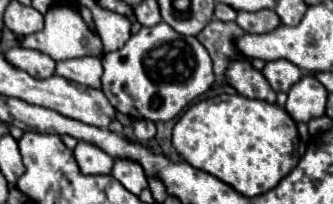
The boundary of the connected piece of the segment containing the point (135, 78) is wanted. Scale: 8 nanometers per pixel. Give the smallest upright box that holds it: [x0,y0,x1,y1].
[101,21,215,121]

